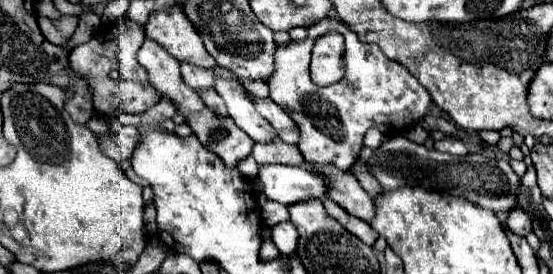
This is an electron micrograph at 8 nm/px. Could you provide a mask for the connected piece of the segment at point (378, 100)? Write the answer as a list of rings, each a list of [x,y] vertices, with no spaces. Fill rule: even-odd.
[[[321,18],[307,28],[309,36],[301,42],[277,46],[275,70],[265,80],[269,98],[277,102],[303,132],[303,158],[309,164],[333,164],[349,170],[363,148],[363,136],[371,126],[393,132],[419,122],[431,106],[431,96],[409,70],[387,58],[377,44],[361,44],[359,36],[339,18]],[[325,32],[339,32],[345,36],[345,76],[331,86],[317,86],[309,78],[309,58],[315,38]]]

